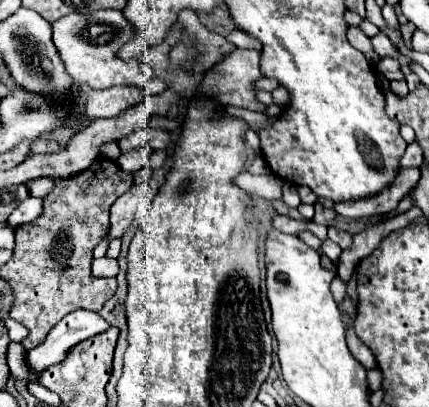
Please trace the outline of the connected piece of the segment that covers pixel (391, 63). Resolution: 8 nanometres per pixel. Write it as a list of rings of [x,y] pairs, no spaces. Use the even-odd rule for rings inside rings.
[[[382,58],[382,60],[378,62],[376,70],[378,70],[380,74],[384,74],[388,80],[400,80],[400,78],[404,78],[404,74],[402,74],[402,70],[400,70],[400,64],[398,64],[396,60],[390,60],[390,58]]]

